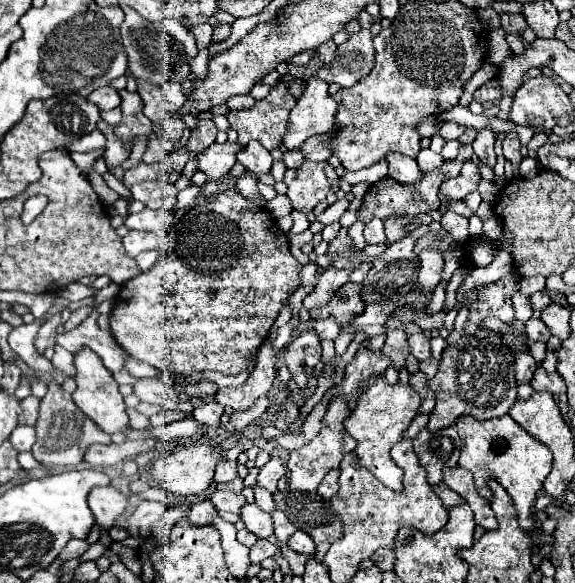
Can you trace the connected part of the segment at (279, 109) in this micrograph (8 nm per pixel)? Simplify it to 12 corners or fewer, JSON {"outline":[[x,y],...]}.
{"outline":[[278,81],[254,107],[230,111],[238,143],[280,147],[296,99]]}

